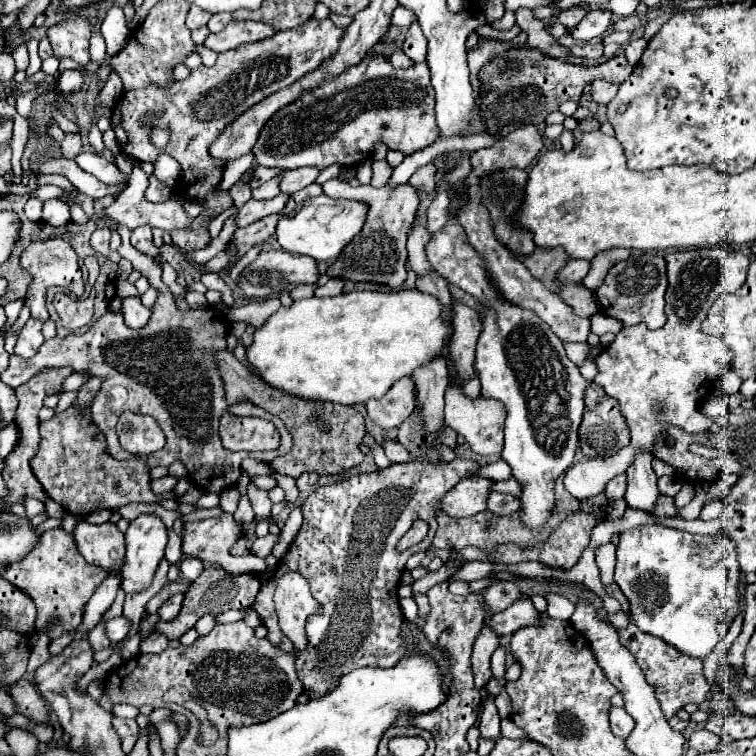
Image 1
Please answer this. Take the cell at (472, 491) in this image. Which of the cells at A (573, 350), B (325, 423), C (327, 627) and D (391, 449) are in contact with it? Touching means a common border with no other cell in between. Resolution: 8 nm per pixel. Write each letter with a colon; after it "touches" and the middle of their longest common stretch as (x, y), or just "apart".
A: apart
B: apart
C: touches (453, 487)
D: apart

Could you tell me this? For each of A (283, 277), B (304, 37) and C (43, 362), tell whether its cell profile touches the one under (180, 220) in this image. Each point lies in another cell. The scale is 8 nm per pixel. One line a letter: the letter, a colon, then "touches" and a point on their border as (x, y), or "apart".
A: apart
B: touches (210, 212)
C: touches (125, 225)

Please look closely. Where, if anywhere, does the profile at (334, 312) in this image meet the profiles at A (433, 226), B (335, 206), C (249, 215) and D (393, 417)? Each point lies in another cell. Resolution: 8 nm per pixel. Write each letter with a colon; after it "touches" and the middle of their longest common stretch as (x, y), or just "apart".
A: apart
B: apart
C: apart
D: touches (389, 389)

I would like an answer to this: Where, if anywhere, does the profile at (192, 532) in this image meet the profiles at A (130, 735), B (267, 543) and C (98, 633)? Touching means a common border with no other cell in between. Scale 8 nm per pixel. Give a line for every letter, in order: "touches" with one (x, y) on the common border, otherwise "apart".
A: apart
B: touches (256, 555)
C: apart

